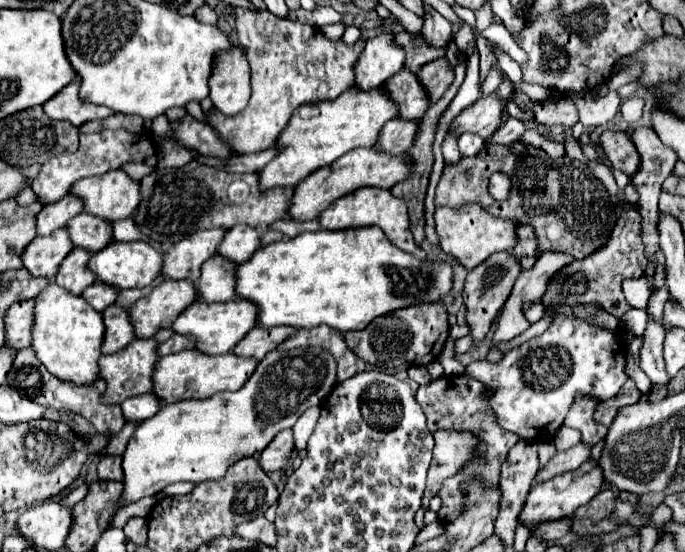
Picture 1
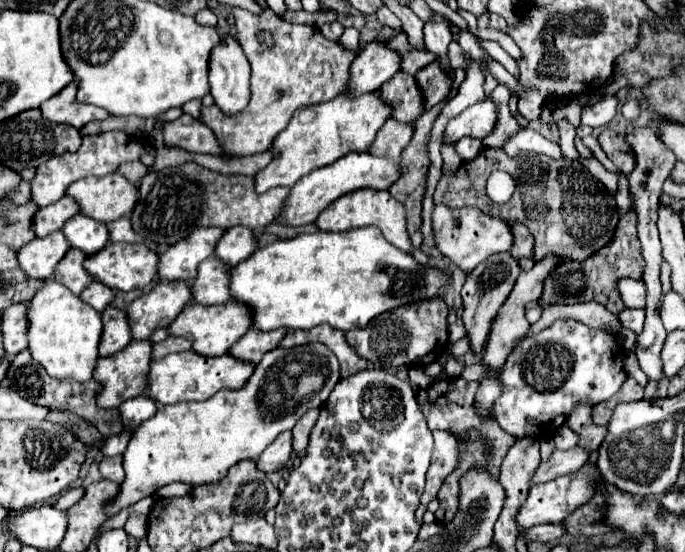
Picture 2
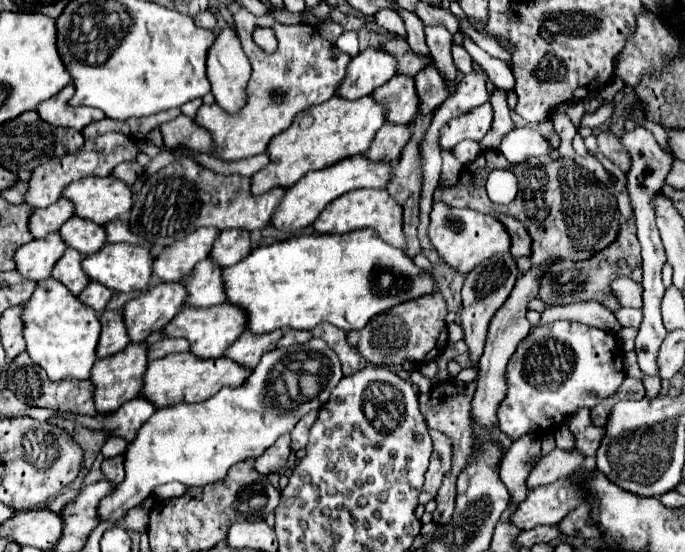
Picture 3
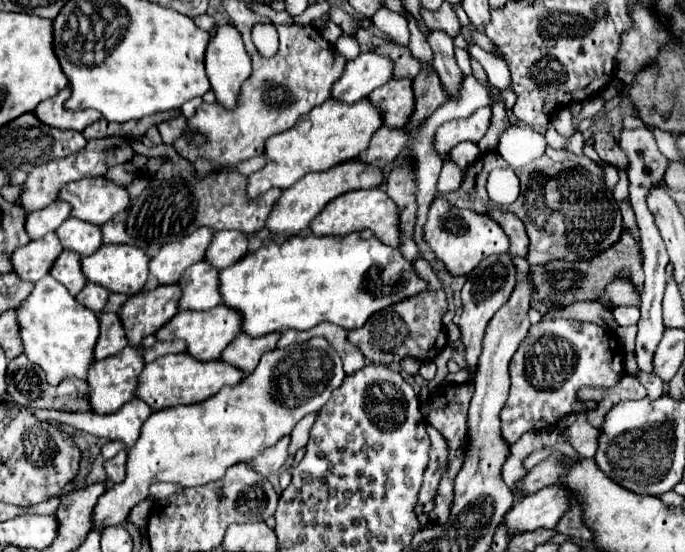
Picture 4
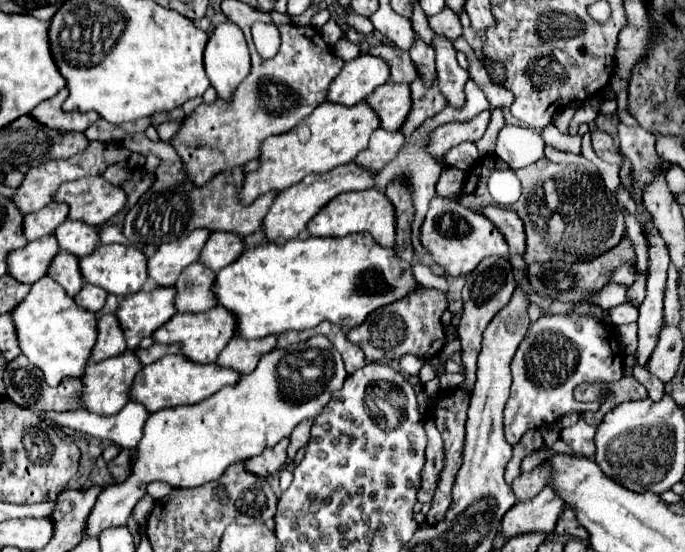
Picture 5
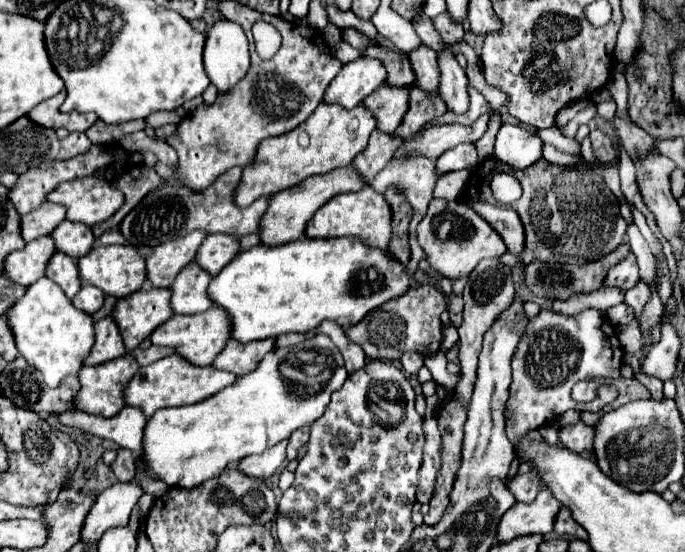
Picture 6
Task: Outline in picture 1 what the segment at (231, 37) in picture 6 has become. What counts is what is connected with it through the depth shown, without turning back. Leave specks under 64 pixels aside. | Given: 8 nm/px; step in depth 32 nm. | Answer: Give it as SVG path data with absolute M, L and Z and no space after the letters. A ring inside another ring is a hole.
M240 46L220 50L212 64L210 98L226 116L242 112L250 100L250 66Z

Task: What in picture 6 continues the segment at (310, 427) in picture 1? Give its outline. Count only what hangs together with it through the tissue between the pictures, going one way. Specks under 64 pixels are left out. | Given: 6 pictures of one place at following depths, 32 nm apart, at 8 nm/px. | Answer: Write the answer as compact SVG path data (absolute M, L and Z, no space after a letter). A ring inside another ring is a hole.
M300 428L300 432L294 432L288 440L288 462L296 460L298 458L298 450L308 442L310 438L310 428Z

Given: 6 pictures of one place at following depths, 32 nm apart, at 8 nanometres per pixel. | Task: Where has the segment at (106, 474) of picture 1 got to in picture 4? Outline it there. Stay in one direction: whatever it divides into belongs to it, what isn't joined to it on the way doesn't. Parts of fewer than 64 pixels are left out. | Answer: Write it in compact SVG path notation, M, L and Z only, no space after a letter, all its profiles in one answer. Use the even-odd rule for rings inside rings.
M122 450L116 458L112 458L112 460L108 460L108 462L104 464L110 482L114 482L114 484L124 482L124 478L126 478L126 458L128 458L128 452Z

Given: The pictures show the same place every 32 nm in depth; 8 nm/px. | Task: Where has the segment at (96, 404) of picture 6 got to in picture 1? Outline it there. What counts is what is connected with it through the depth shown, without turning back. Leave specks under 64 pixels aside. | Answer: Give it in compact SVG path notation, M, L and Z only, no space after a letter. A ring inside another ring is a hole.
M148 338L148 340L132 340L124 350L110 354L110 356L102 356L100 358L100 372L98 378L102 378L106 382L106 390L100 398L102 404L114 406L114 404L122 404L126 398L138 396L138 394L146 394L152 390L152 368L156 364L158 356L156 356L156 340Z

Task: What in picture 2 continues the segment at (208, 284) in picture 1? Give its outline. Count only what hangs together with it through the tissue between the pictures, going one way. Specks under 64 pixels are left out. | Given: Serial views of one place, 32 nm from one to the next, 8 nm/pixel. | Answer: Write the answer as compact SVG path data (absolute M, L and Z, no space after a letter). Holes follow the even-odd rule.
M214 256L200 262L198 276L190 282L192 302L202 306L228 302L228 278L224 276L224 270L228 270L228 266L220 264Z

